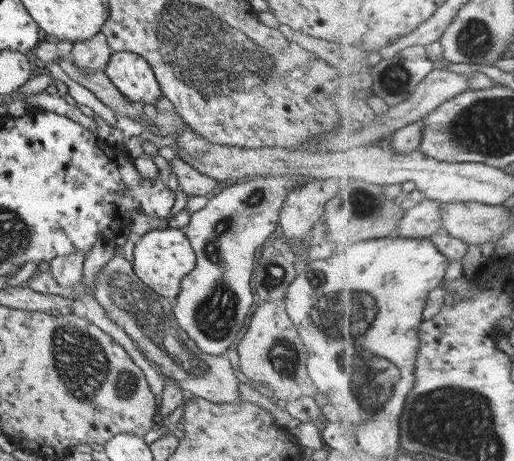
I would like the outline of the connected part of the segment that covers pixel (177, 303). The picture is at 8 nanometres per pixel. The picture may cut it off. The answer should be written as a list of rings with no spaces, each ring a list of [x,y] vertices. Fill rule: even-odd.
[[[296,173],[288,179],[281,175],[251,177],[222,184],[221,187],[209,195],[206,205],[198,211],[192,212],[188,225],[183,227],[183,234],[189,241],[195,255],[195,266],[188,275],[181,279],[181,286],[177,296],[172,299],[171,312],[175,322],[185,331],[196,347],[209,356],[224,355],[224,352],[236,339],[244,317],[248,315],[252,305],[252,291],[250,291],[250,275],[255,266],[252,264],[254,253],[258,253],[270,239],[278,224],[279,211],[290,188],[299,186],[309,178]]]

